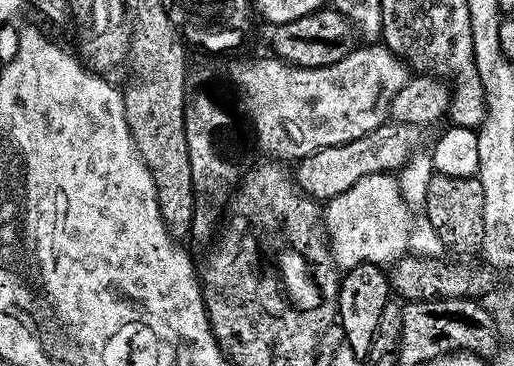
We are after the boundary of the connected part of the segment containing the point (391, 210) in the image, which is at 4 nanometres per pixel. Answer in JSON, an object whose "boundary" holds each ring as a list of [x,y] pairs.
{"boundary":[[[393,173],[363,175],[355,187],[324,202],[324,232],[328,244],[333,244],[334,263],[341,271],[354,269],[357,265],[393,265],[410,252],[409,211],[411,205],[401,196],[398,178]]]}

